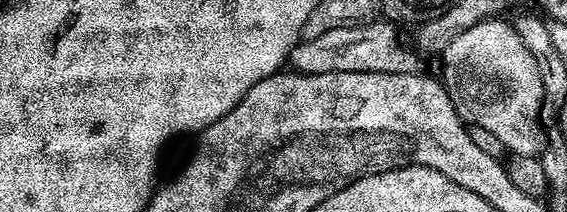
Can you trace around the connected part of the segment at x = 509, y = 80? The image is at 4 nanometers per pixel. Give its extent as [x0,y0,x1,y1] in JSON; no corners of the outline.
[442,18,545,154]

